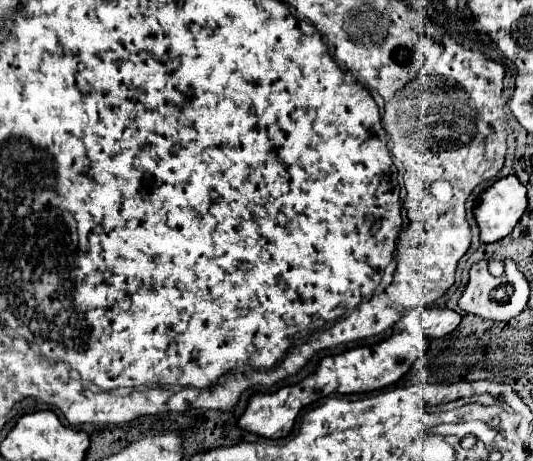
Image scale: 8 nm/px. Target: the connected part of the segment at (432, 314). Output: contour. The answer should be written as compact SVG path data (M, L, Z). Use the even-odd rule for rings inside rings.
M425 307L421 319L423 319L423 329L427 337L445 337L459 325L461 315L451 309Z

